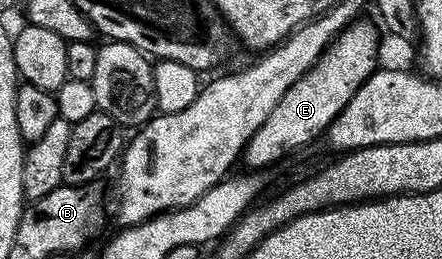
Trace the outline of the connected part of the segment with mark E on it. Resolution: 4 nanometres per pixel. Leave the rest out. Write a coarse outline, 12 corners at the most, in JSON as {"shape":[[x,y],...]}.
{"shape":[[352,21],[251,135],[253,171],[320,138],[379,68]]}

